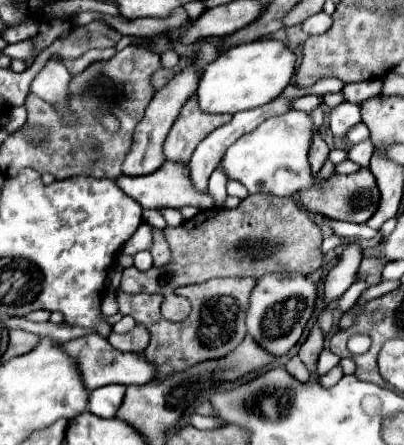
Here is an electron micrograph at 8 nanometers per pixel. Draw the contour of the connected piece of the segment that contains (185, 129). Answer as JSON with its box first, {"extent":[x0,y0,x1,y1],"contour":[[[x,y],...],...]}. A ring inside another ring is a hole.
{"extent":[165,93,231,161],"contour":[[[197,93],[181,107],[177,121],[173,123],[167,141],[165,157],[171,161],[189,161],[195,147],[217,127],[231,121],[231,115],[211,115],[197,109]]]}

